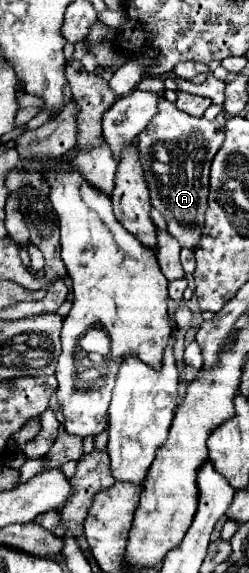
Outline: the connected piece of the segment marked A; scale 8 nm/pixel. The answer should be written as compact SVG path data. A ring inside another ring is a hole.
M160 98L158 100L158 112L150 120L150 124L146 126L144 136L148 136L150 142L142 142L140 144L140 162L142 162L144 178L146 178L148 188L150 188L152 206L162 212L162 216L168 222L168 234L174 236L180 242L180 246L184 246L184 248L196 248L196 244L200 242L200 228L204 226L210 162L212 162L214 154L220 150L220 146L224 142L224 126L220 126L216 120L208 122L206 118L192 118L190 114L178 110L176 104L168 102L166 98ZM164 146L166 146L166 152L170 148L170 164L168 166L162 164Z

